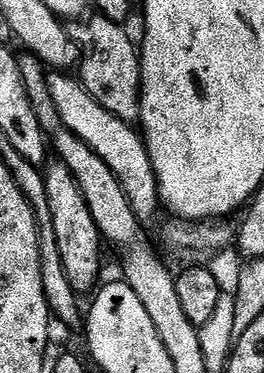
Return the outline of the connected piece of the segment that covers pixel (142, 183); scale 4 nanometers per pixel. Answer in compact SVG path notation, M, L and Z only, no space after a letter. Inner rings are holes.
M68 74L49 75L50 98L54 98L54 106L58 106L58 114L62 122L78 138L82 138L114 170L122 190L126 190L126 198L130 198L130 206L134 214L140 219L141 224L151 226L156 220L156 215L162 212L160 203L160 191L154 174L154 166L150 162L148 146L144 143L144 137L133 125L122 122L106 106L94 102L94 98L80 83L79 79L72 80Z

